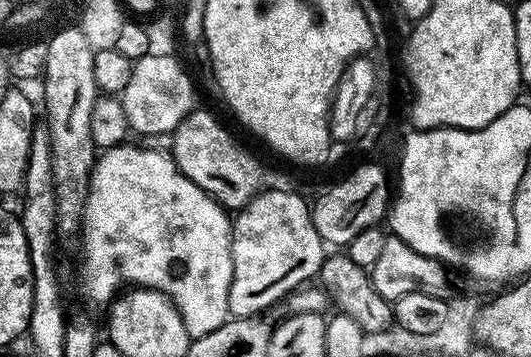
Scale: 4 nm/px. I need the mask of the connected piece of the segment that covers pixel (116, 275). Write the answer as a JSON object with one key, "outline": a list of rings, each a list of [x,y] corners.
{"outline":[[[123,143],[111,149],[101,150],[94,162],[94,170],[90,176],[90,186],[88,187],[88,203],[82,216],[82,232],[80,234],[80,242],[82,241],[82,293],[86,296],[88,304],[106,307],[113,302],[116,294],[123,288],[123,286],[121,287],[122,281],[131,281],[129,284],[134,287],[157,289],[159,293],[169,297],[170,302],[177,307],[178,314],[182,317],[184,327],[191,339],[208,335],[209,332],[216,331],[230,317],[228,291],[232,283],[231,214],[222,208],[217,199],[209,197],[201,187],[192,183],[192,179],[188,179],[188,175],[180,172],[178,164],[174,162],[174,158],[169,152],[161,153],[158,149],[145,149],[142,145],[130,144]]]}

